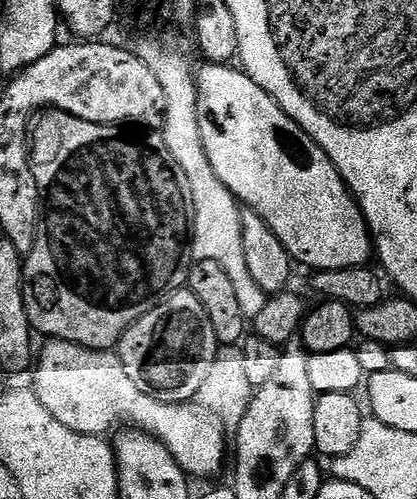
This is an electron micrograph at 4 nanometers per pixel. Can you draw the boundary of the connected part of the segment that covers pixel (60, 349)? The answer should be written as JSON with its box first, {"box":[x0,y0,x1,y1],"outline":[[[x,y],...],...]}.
{"box":[32,339,228,478],"outline":[[[47,339],[43,344],[46,345],[43,348],[41,345],[32,372],[32,391],[57,420],[68,426],[68,430],[100,437],[105,437],[106,432],[113,433],[119,426],[148,432],[174,455],[190,478],[214,476],[225,464],[227,467],[228,429],[215,412],[197,402],[169,404],[144,394],[144,390],[128,378],[117,351],[85,348],[67,340]]]}

